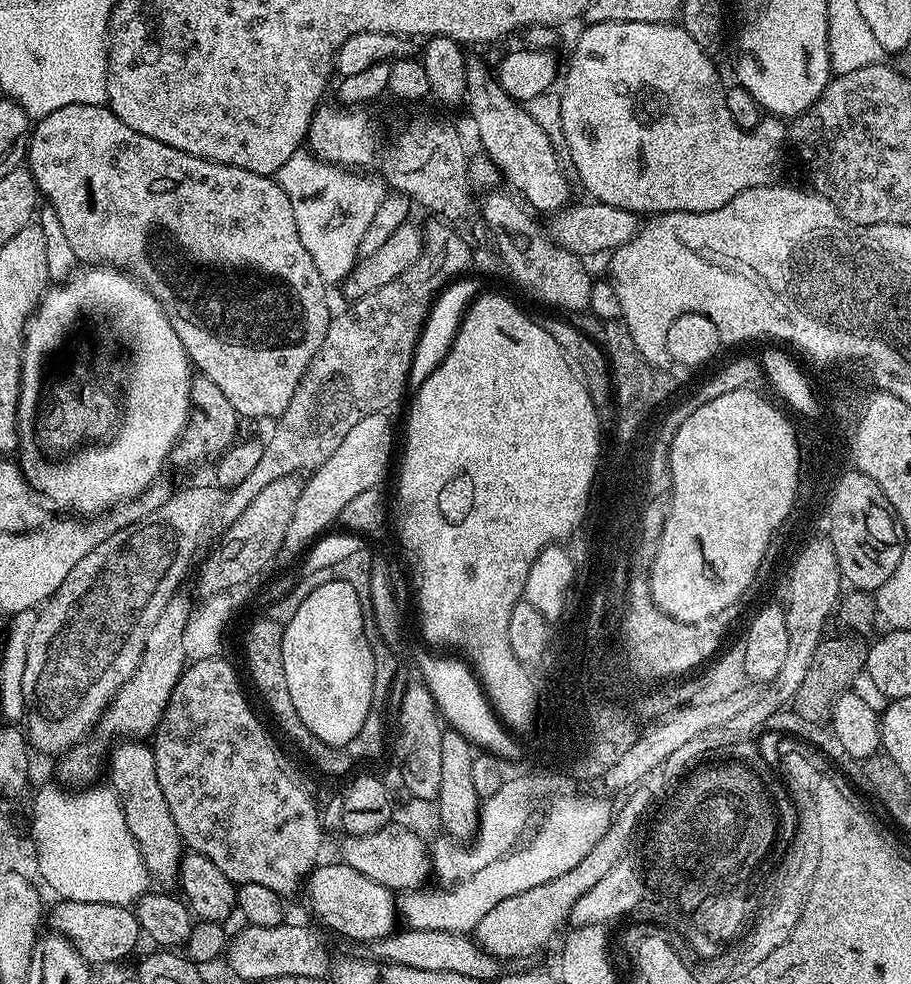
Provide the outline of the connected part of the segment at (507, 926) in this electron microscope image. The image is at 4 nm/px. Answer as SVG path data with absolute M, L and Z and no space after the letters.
M582 858L582 862L578 862L578 866L574 866L566 874L558 874L558 878L542 882L542 886L530 886L530 890L502 898L502 902L498 902L494 910L486 910L486 914L482 914L482 922L476 924L476 943L497 958L522 956L542 947L559 930L560 923L569 919L574 902L578 902L578 898L606 874L607 872L596 872L596 876L592 876L592 872L588 872L588 860Z

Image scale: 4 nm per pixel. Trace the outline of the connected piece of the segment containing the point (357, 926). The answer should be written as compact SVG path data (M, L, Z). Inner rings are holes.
M343 862L324 864L312 869L306 880L308 900L316 911L316 916L332 932L340 936L349 936L352 940L373 942L391 935L398 916L398 900L395 900L393 889L382 886L366 874L354 870Z

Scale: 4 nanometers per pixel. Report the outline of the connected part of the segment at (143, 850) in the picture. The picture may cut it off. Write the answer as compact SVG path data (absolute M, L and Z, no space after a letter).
M124 738L106 760L110 787L120 800L126 824L130 826L130 834L136 839L138 850L142 854L148 875L157 885L175 885L180 875L180 858L182 841L178 834L178 826L174 826L174 818L170 818L170 806L166 806L166 794L162 794L162 786L158 786L158 770L154 762L152 748L143 739Z

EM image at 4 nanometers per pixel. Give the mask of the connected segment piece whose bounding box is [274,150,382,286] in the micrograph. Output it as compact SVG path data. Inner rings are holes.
M301 150L288 159L276 171L274 177L277 184L290 198L290 210L294 210L294 222L298 226L298 238L302 238L302 246L310 258L314 258L314 266L318 266L318 274L325 285L332 286L339 280L346 280L358 263L362 234L366 234L374 213L378 210L382 199L382 192L376 189L372 180L363 180L363 175L352 170L341 170L335 164L325 164L307 151Z

